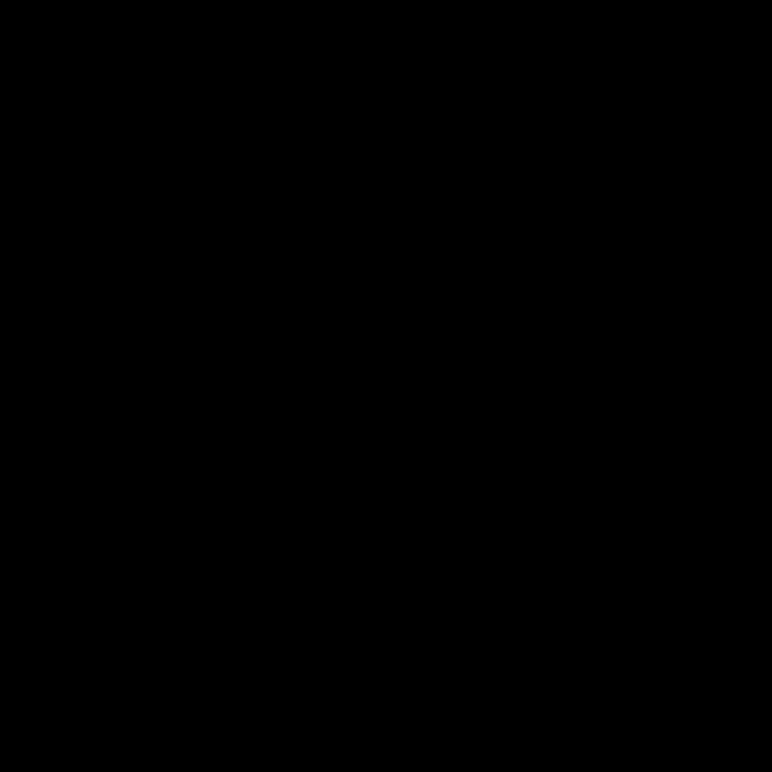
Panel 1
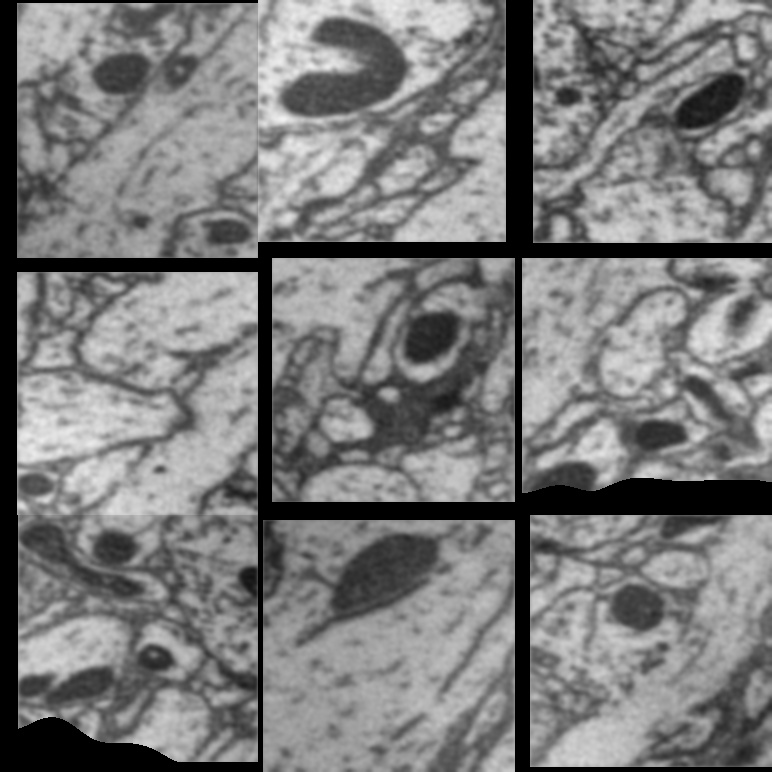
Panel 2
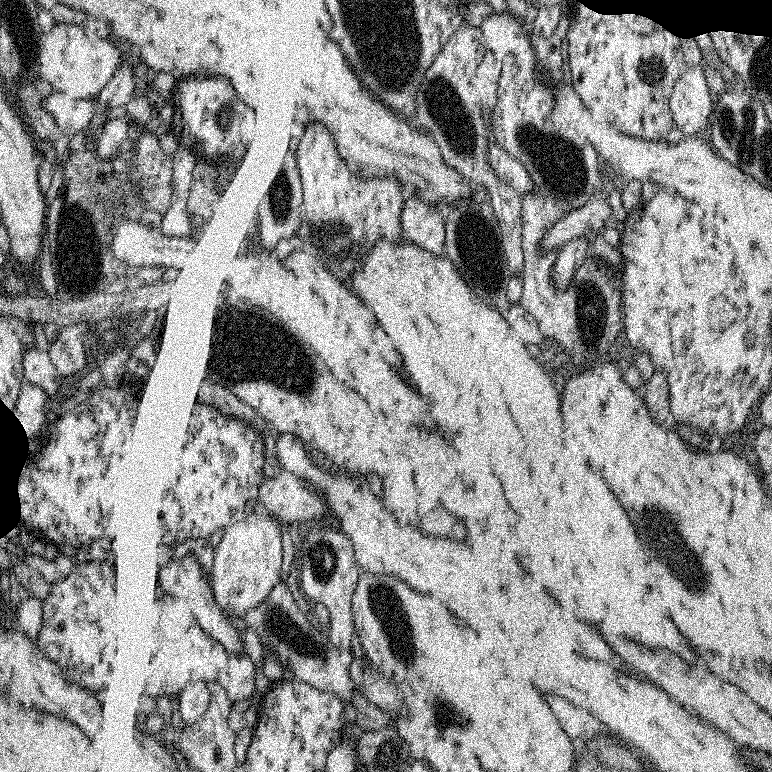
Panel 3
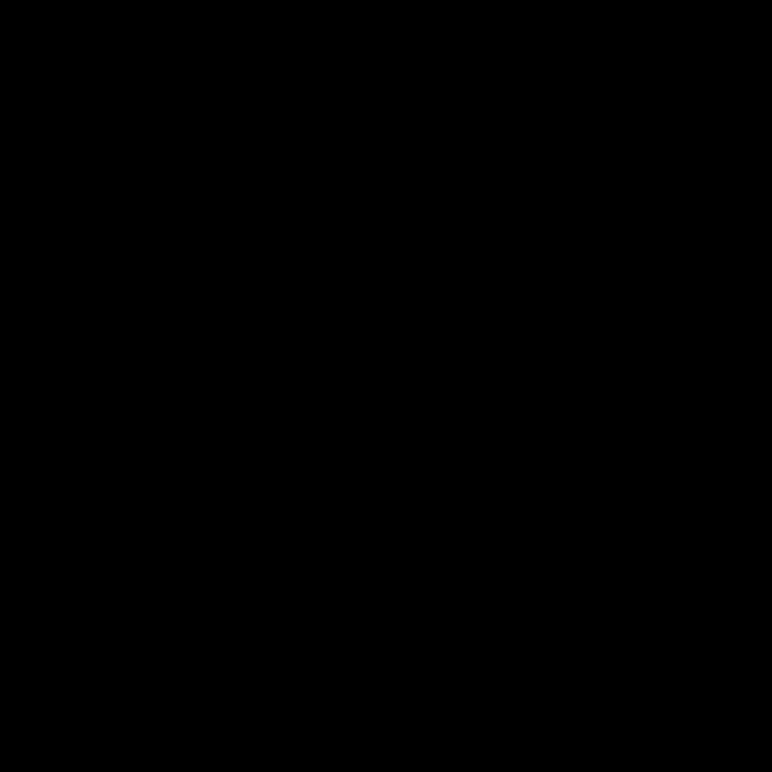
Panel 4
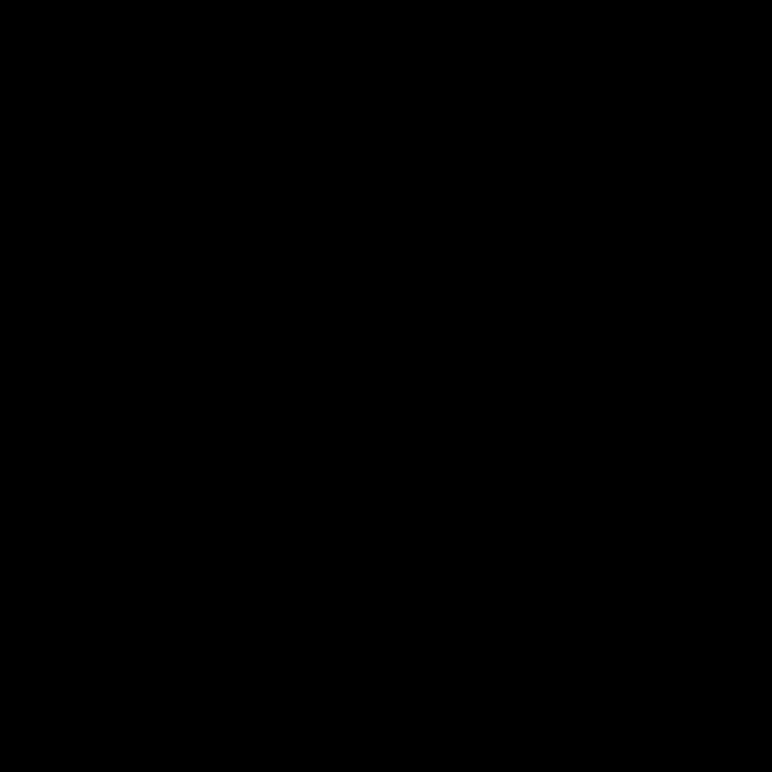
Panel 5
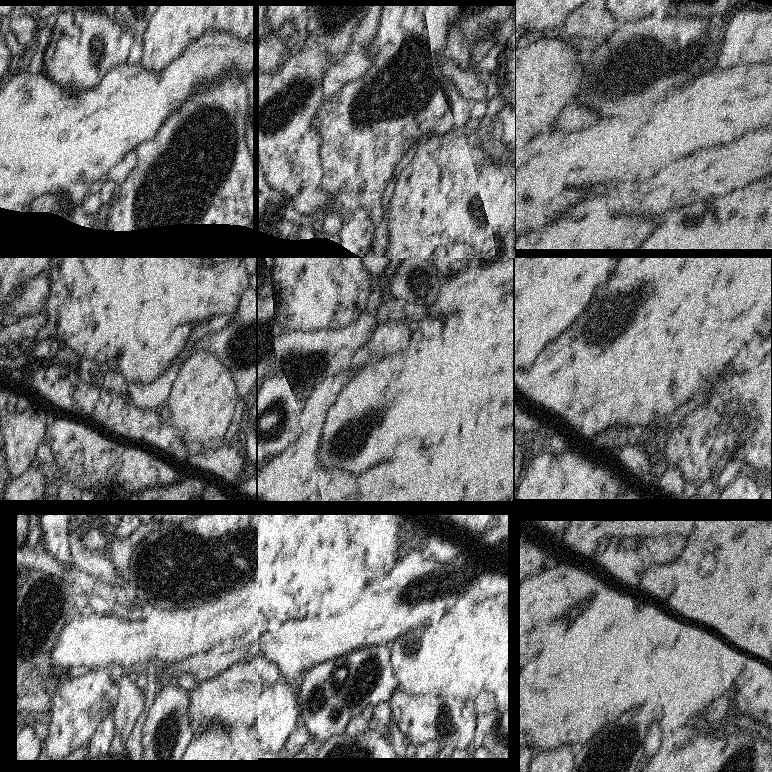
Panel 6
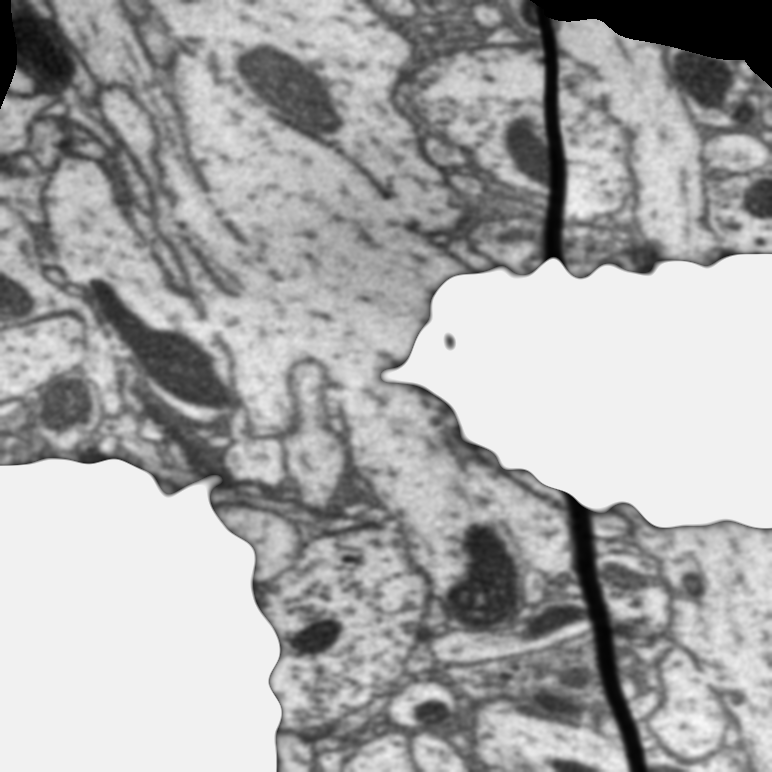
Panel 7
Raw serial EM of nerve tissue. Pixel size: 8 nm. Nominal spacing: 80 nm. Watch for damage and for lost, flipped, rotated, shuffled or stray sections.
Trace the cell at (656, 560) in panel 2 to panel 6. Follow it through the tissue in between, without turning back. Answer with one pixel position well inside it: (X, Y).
(275, 716)

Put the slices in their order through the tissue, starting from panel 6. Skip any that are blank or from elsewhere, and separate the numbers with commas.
6, 3, 7, 2

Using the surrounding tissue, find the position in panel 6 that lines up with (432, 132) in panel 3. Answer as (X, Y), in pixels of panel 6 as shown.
(271, 77)

